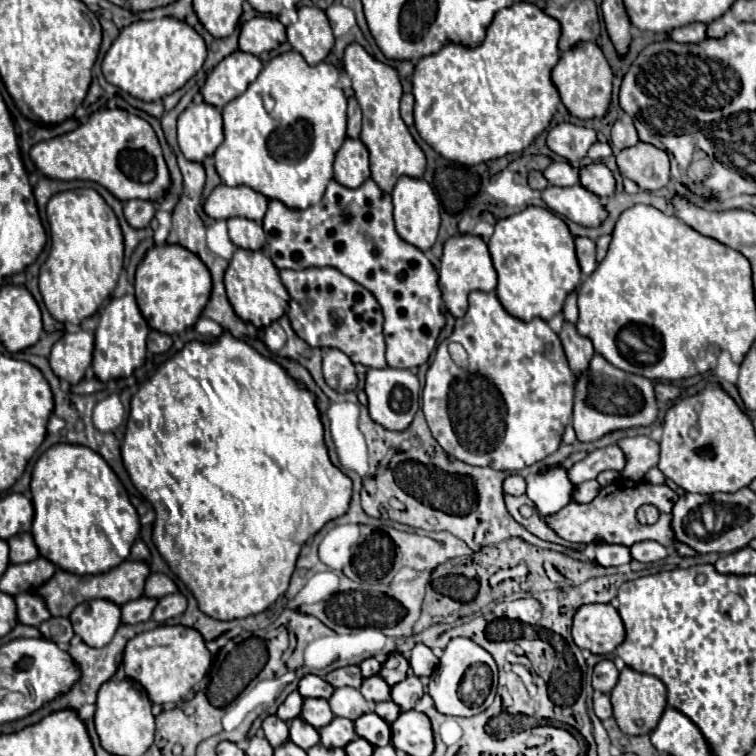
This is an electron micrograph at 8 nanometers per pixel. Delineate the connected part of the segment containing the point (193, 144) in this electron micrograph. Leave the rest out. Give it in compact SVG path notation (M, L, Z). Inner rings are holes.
M191 104L177 118L177 141L187 160L203 162L223 142L221 112L209 104Z

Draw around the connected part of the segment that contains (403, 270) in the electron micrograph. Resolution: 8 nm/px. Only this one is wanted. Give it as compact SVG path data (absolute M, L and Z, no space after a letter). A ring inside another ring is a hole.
M371 178L365 180L355 190L345 188L339 182L331 180L321 202L315 206L309 206L307 210L291 210L281 202L271 200L269 210L263 218L263 230L267 234L271 260L279 270L281 268L305 270L311 266L317 266L317 268L333 266L345 276L349 276L351 280L355 280L357 284L361 284L363 288L367 288L377 298L385 316L383 334L387 344L387 364L391 368L417 368L423 362L427 362L431 350L437 346L437 336L445 326L443 300L437 286L437 272L421 250L417 250L415 246L407 244L397 236L395 224L393 224L391 196L383 192Z

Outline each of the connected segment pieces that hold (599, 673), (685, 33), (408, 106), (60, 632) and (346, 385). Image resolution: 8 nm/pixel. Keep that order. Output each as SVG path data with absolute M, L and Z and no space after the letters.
M601 660L595 670L593 670L593 688L603 692L603 694L609 694L615 684L619 680L619 670L615 668L613 660Z
M693 22L693 24L687 24L687 26L683 26L683 28L673 30L669 36L671 36L671 40L675 40L675 42L693 42L693 44L697 44L697 42L701 42L701 40L707 38L705 32L707 32L707 26L705 26L705 24Z
M403 94L403 98L401 98L401 118L407 126L413 126L413 94Z
M49 618L45 624L39 626L39 632L43 634L43 638L59 646L67 646L69 640L73 638L73 628L69 618Z
M335 348L323 350L323 376L325 382L337 392L351 392L359 382L353 362Z

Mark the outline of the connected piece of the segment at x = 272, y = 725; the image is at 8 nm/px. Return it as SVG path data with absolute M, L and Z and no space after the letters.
M267 716L263 720L263 732L273 748L277 748L289 740L289 726L279 716Z

